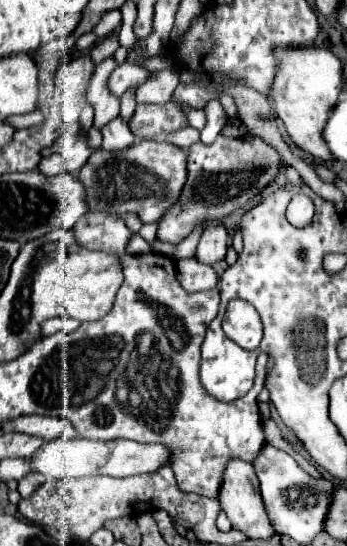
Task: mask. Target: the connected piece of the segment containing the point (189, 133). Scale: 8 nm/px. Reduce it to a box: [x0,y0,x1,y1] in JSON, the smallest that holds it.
[167,127,201,149]

